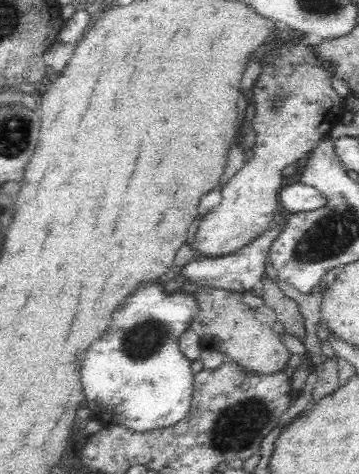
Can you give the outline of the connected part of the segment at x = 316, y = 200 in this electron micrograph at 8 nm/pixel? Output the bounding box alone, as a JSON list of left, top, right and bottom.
[278,182,329,214]

